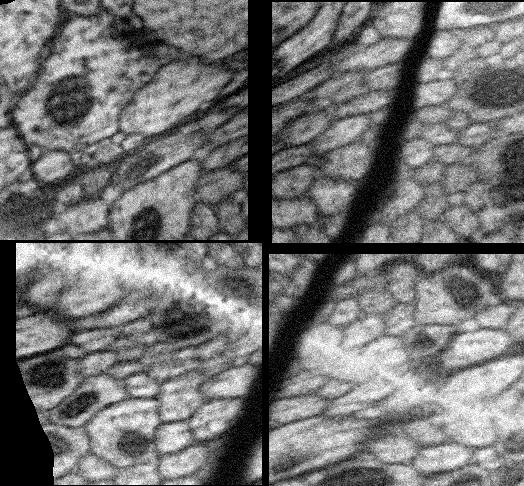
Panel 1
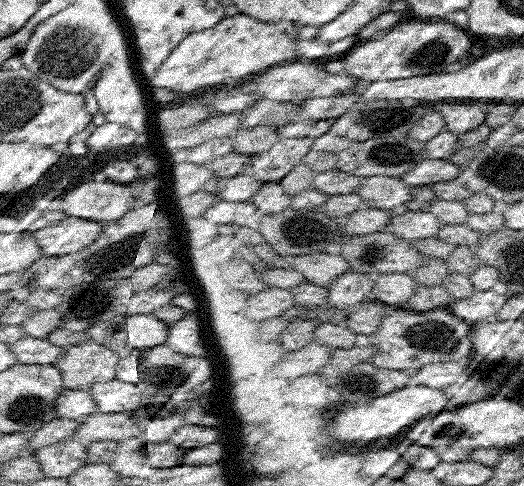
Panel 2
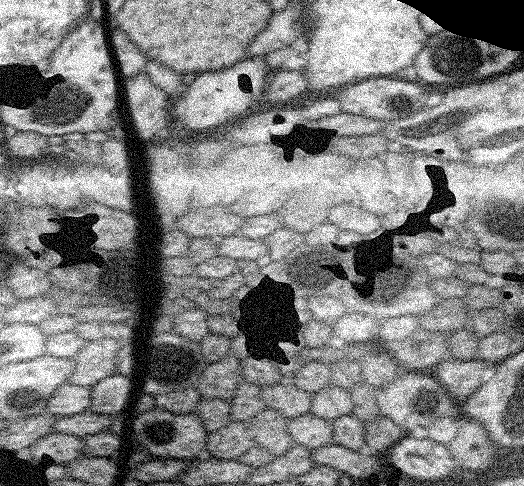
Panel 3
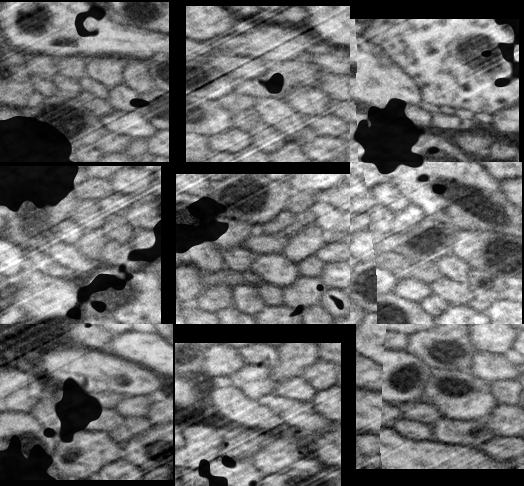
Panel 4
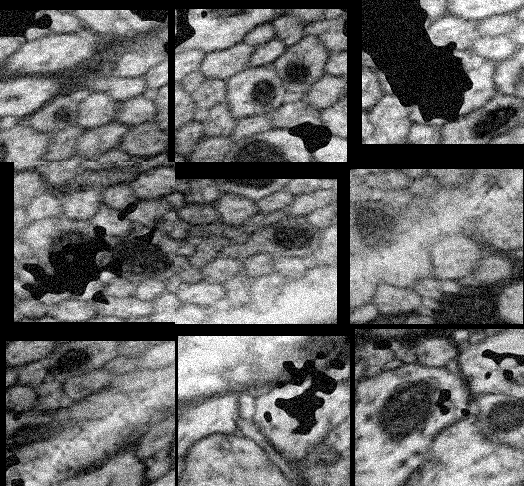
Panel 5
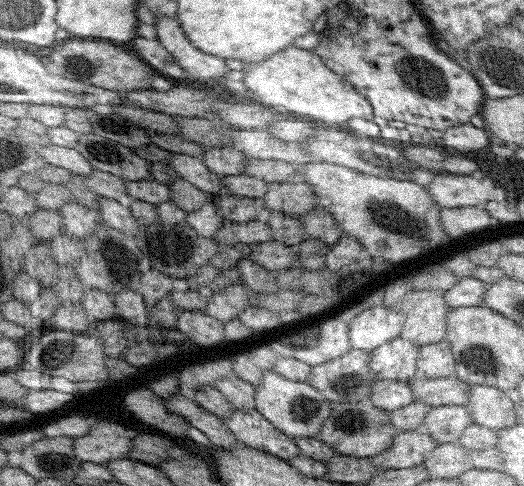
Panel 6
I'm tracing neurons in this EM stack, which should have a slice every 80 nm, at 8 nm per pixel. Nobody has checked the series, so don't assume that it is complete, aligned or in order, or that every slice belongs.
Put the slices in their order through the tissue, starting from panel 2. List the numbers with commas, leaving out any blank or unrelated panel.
2, 4, 6, 1, 5, 3

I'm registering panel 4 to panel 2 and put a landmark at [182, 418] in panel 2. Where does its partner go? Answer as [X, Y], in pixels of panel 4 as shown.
[443, 395]

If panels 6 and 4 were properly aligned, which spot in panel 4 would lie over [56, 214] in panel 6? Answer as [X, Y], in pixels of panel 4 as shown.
[98, 180]

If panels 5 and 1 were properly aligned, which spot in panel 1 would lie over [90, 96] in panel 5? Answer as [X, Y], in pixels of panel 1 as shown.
[413, 357]

